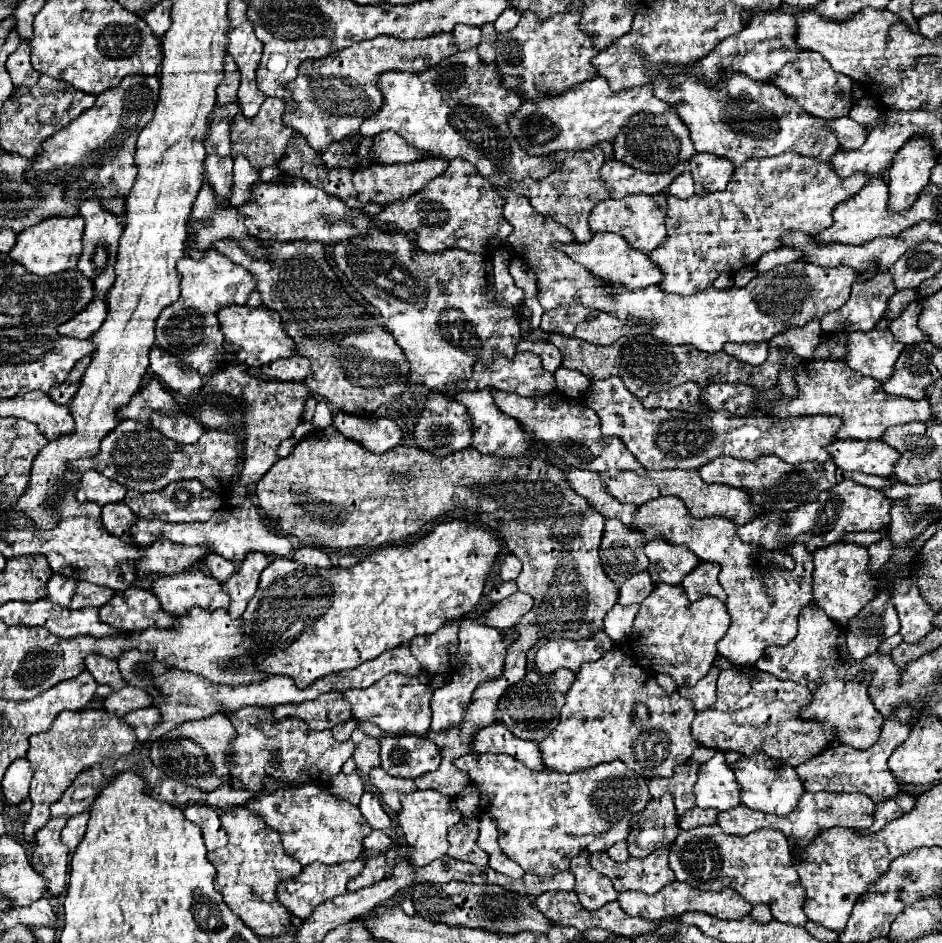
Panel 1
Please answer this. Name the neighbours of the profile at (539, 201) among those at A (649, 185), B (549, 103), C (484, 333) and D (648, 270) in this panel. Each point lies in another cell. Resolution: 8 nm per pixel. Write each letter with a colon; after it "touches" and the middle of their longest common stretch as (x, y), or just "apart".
A: touches (602, 180)
B: touches (572, 149)
C: apart
D: touches (584, 242)

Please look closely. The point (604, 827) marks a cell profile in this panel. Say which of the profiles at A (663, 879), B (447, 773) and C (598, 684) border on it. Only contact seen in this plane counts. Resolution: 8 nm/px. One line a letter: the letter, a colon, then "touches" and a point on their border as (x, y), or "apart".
A: touches (598, 851)
B: touches (461, 770)
C: touches (599, 764)

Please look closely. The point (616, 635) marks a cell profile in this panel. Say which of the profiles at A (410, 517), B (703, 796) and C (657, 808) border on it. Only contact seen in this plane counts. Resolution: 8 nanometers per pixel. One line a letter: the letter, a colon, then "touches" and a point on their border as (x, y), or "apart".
A: touches (606, 615)
B: apart
C: apart

